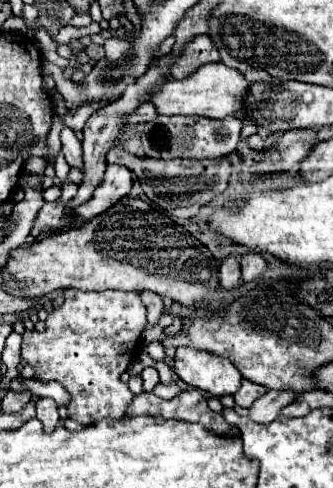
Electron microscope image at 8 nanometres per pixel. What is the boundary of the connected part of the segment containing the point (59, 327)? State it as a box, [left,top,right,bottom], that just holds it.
[22,291,146,425]

